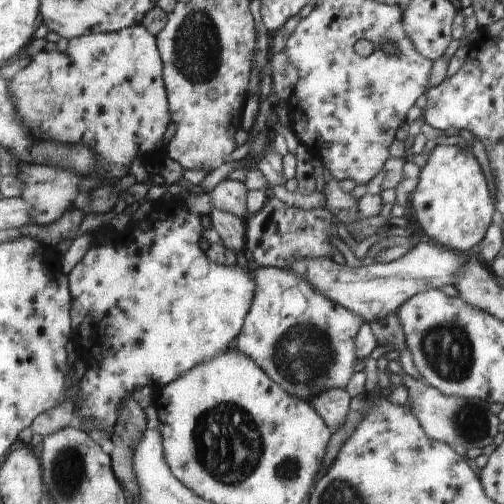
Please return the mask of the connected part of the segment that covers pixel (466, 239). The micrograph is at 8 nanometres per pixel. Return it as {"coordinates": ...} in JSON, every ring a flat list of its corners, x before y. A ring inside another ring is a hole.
{"coordinates":[[438,144,421,169,418,186,410,195,411,215,438,245,466,252,484,240,496,212,482,168,466,147]]}

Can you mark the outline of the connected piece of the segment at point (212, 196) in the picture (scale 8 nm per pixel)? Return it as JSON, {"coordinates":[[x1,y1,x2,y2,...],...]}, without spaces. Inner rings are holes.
{"coordinates":[[226,178,212,192,205,195,205,199,215,210,224,210,242,219,247,212,248,192,244,183]]}

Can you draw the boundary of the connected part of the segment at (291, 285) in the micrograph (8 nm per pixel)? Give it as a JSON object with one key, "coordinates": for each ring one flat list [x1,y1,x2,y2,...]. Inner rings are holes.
{"coordinates":[[259,267,252,272,252,276,256,282,256,292,236,338,237,349,256,362,288,394,306,402,325,389,345,389,350,377,355,373,357,356,354,339,365,324,362,318,322,296,304,278,298,278,287,268]]}

